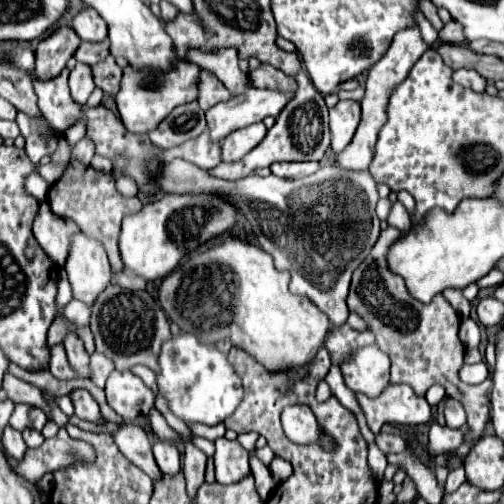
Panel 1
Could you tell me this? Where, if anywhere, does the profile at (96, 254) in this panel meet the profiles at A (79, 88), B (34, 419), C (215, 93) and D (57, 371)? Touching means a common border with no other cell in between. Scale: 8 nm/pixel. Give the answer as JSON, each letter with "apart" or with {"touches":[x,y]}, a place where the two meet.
{"A":"apart","B":"apart","C":"apart","D":"apart"}

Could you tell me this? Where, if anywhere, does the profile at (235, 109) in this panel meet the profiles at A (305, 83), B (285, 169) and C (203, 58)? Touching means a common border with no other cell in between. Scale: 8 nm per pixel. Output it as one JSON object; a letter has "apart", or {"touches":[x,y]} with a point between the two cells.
{"A":{"touches":[286,103]},"B":"apart","C":{"touches":[240,93]}}

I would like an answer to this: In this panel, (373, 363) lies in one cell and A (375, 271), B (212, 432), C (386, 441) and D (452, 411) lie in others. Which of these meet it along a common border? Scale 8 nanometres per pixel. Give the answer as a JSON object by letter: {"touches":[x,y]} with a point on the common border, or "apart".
{"A":{"touches":[389,359]},"B":"apart","C":"apart","D":"apart"}

